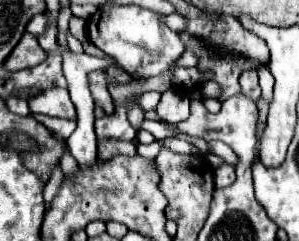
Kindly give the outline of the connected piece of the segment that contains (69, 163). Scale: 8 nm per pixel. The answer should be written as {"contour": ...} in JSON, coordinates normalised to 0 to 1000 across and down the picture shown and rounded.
{"contour":[[[214,589],[221,614],[221,647],[207,647],[207,664],[201,664],[201,697],[207,697],[207,714],[214,714],[214,730],[247,730],[247,705],[261,697],[261,680],[254,680],[254,664],[247,656],[234,656],[234,627]]]}

